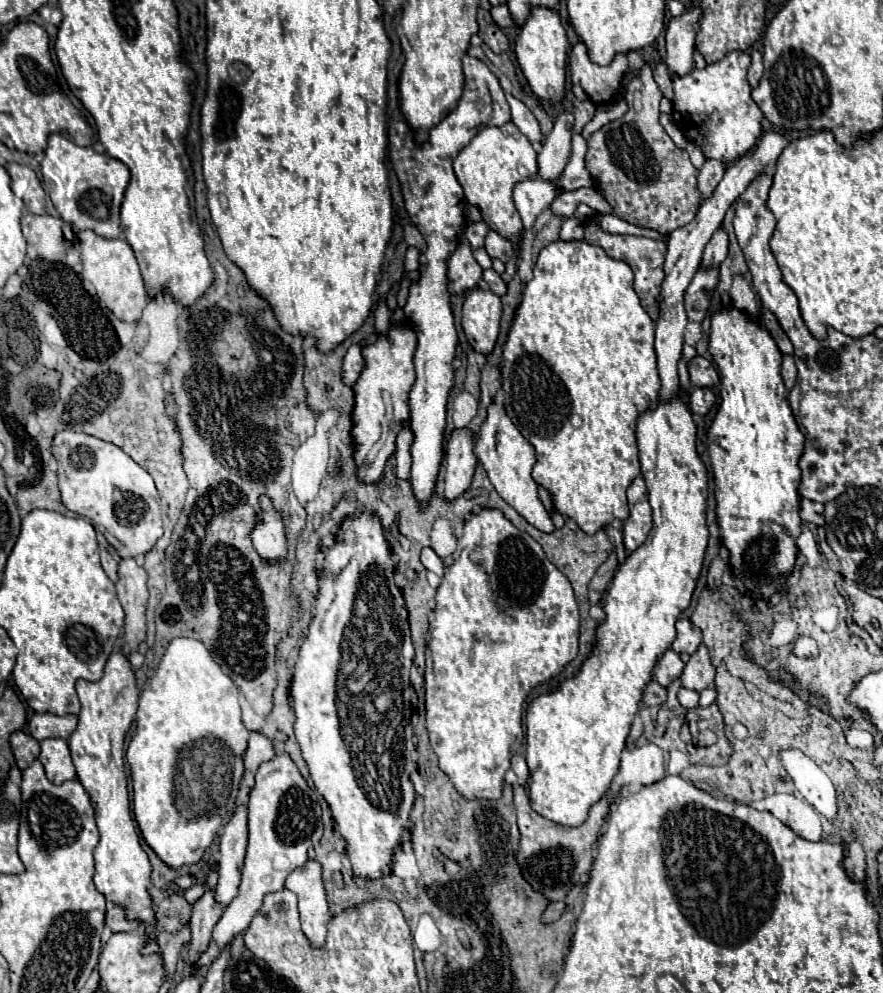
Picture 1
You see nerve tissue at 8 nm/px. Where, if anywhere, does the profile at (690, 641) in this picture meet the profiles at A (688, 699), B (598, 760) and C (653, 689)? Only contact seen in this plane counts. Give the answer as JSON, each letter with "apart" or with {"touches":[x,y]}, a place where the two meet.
{"A":"apart","B":{"touches":[675,631]},"C":"apart"}

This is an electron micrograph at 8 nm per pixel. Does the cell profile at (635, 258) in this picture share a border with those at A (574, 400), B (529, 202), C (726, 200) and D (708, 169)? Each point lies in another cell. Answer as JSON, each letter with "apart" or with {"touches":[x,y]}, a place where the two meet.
{"A":{"touches":[630,269]},"B":"apart","C":{"touches":[662,280]},"D":"apart"}

